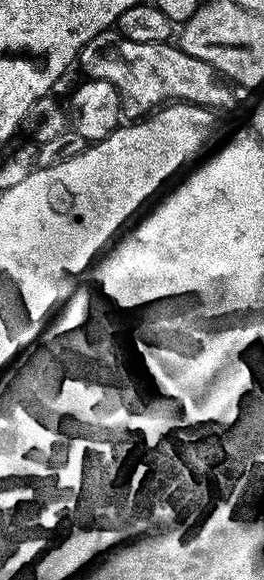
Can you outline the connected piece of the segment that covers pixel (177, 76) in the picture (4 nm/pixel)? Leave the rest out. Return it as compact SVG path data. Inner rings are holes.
M114 28L100 32L95 38L88 40L88 44L84 44L84 48L78 54L76 66L79 71L83 70L86 78L108 80L108 84L112 84L122 97L122 113L130 120L144 118L155 108L169 102L191 102L197 106L207 106L215 112L223 112L222 110L228 109L234 102L235 91L231 83L214 70L212 64L196 60L196 56L188 56L188 52L170 42L136 44L136 40L123 38Z

